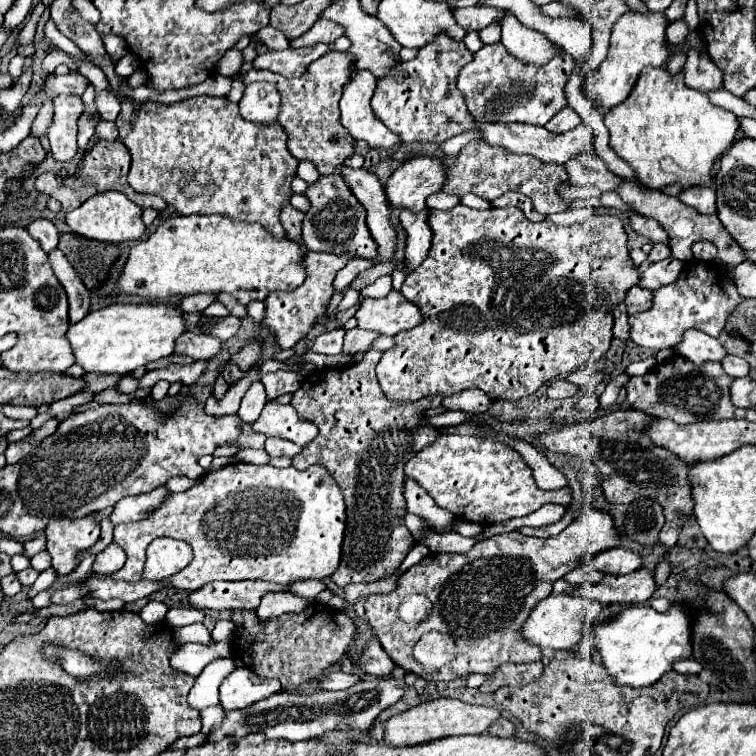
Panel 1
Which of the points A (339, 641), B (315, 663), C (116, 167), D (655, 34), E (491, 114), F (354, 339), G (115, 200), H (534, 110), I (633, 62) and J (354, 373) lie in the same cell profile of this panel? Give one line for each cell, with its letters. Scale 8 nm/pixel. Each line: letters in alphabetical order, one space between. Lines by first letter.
A B
C
D I
E H
F
G
J

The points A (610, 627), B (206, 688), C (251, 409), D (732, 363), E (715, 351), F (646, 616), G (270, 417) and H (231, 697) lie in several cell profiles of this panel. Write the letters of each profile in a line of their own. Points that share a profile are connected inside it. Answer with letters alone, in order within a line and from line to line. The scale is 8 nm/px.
A F
B
C
D
E
G
H

